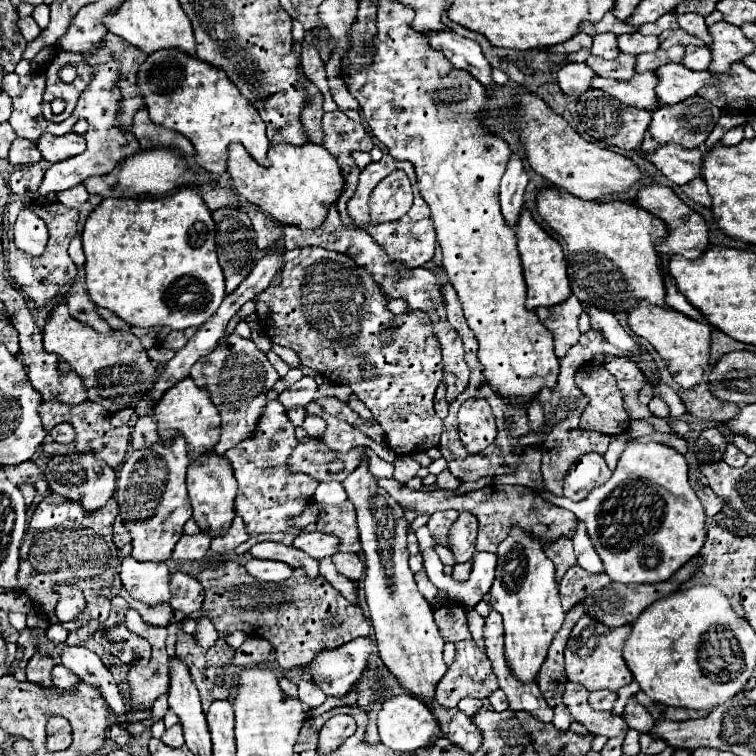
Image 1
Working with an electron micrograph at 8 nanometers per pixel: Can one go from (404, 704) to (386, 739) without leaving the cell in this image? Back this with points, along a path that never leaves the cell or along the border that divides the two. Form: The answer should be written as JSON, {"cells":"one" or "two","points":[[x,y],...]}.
{"cells":"one","points":[[396,719]]}

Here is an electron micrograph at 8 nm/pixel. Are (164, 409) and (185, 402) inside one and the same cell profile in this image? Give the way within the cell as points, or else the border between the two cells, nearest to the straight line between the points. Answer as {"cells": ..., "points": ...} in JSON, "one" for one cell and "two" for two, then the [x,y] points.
{"cells":"one","points":[[175,405]]}

